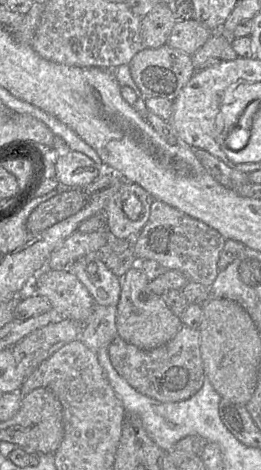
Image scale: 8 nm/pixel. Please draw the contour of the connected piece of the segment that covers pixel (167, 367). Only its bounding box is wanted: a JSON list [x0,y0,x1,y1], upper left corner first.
[108,325,205,402]

